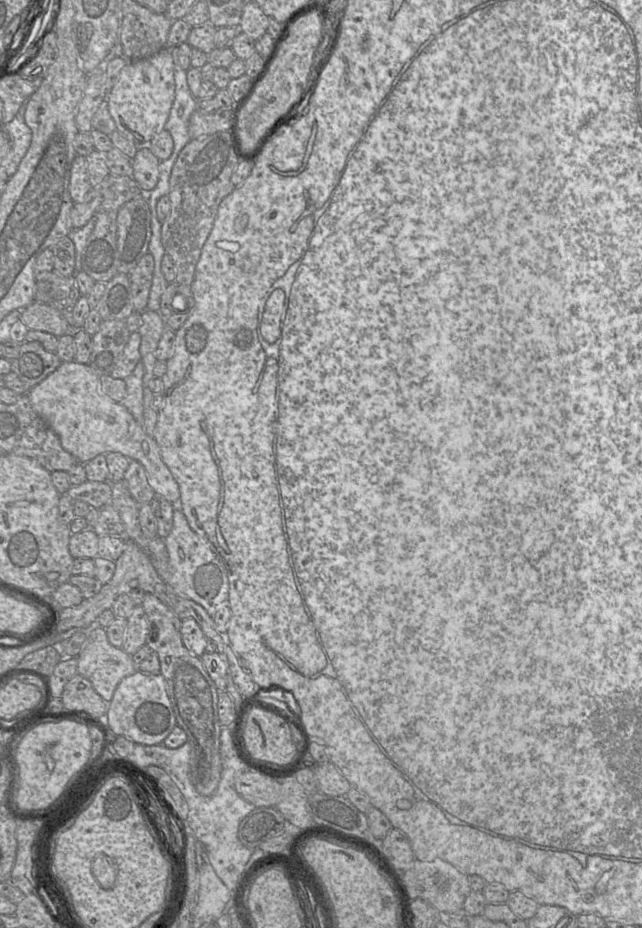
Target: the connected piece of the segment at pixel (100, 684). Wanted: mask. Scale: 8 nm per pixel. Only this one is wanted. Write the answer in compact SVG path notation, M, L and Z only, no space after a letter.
M94 626L77 656L77 673L92 684L96 693L109 703L120 681L137 671L132 656L112 646L105 628Z

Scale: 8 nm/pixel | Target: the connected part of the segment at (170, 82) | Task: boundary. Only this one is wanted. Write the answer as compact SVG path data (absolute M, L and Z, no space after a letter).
M171 48L136 61L128 61L106 100L116 129L137 147L149 145L152 138L165 129L175 97L174 63Z

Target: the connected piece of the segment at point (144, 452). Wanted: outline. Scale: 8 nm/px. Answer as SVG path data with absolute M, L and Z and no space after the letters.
M74 360L62 362L27 394L32 408L57 434L62 447L78 462L87 463L98 455L120 453L144 467L156 497L163 497L177 507L179 486L164 463L154 437L145 431L121 402L115 402L103 394L99 378L88 364Z

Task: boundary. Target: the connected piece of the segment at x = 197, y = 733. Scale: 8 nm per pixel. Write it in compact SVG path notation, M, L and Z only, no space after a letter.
M145 593L141 606L149 622L145 645L158 656L160 674L165 681L176 724L185 731L191 745L191 782L200 795L210 797L217 790L222 777L218 690L200 658L184 646L180 633L182 620L153 594Z

